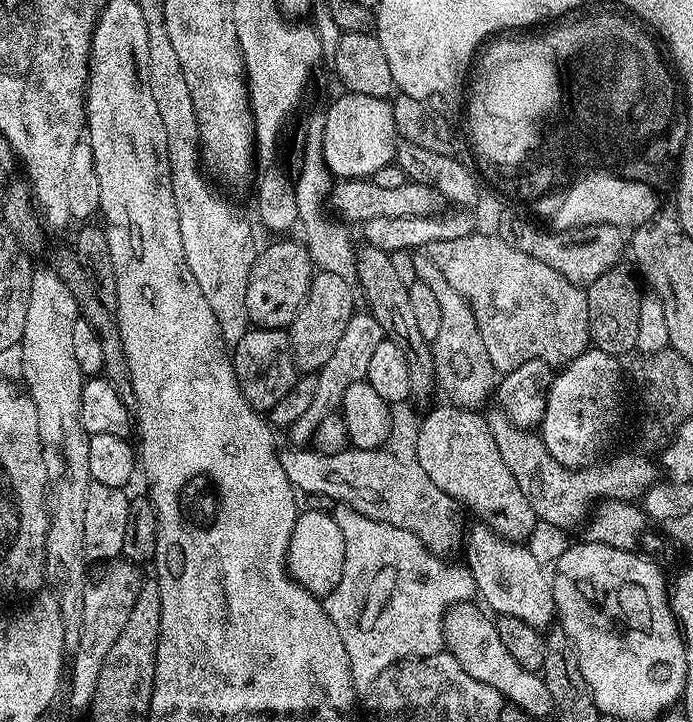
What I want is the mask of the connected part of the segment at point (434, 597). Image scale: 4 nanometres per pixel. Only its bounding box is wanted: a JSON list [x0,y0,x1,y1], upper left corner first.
[326,506,477,692]

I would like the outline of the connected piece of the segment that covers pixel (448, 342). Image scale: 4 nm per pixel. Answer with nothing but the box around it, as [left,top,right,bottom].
[430,314,498,409]

